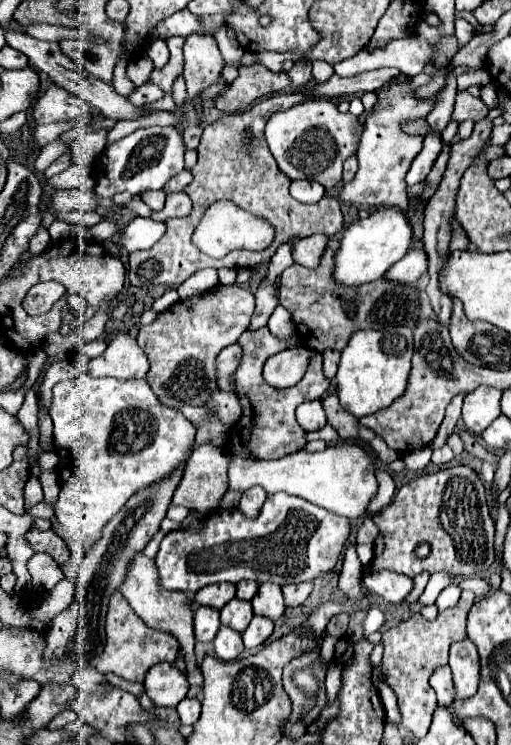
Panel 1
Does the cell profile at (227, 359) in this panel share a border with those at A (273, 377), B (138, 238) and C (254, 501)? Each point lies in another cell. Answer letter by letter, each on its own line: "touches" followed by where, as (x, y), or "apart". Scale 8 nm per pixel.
A: apart
B: apart
C: apart

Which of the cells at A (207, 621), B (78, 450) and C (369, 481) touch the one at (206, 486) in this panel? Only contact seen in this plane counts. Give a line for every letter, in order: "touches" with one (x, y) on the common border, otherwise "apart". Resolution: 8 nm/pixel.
A: apart
B: touches (188, 456)
C: touches (226, 472)

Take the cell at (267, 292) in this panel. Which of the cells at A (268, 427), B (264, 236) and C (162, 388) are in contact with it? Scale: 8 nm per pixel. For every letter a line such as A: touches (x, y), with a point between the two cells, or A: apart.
A: touches (257, 329)
B: apart
C: touches (253, 311)

